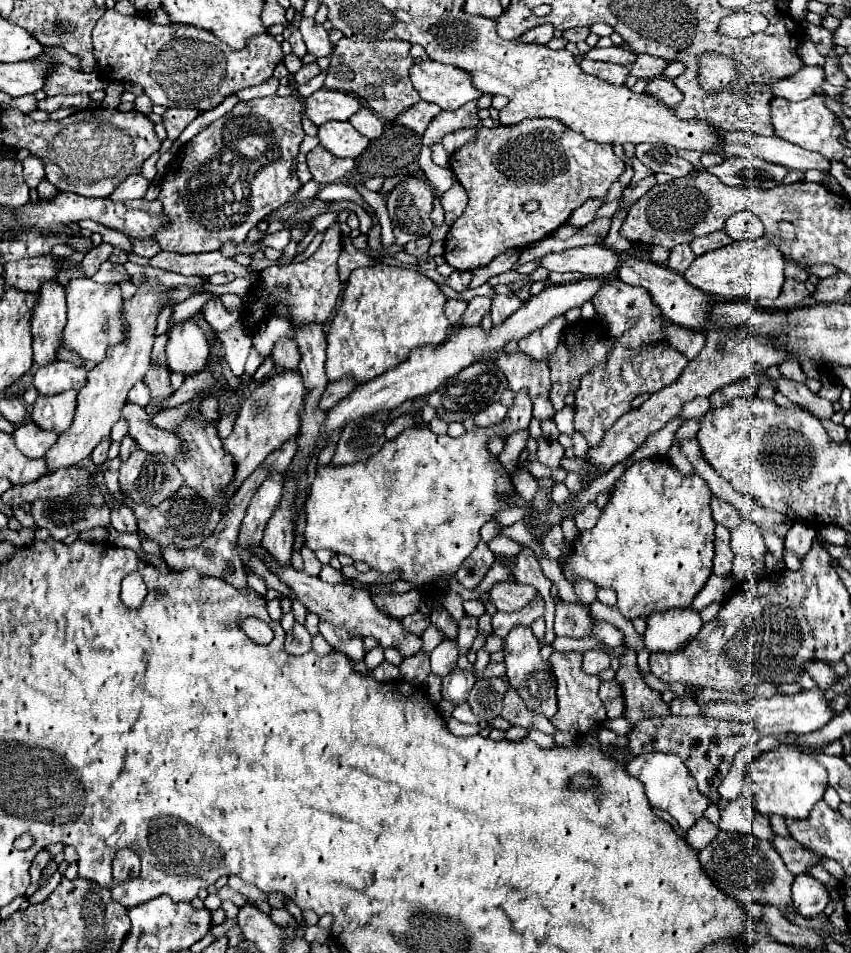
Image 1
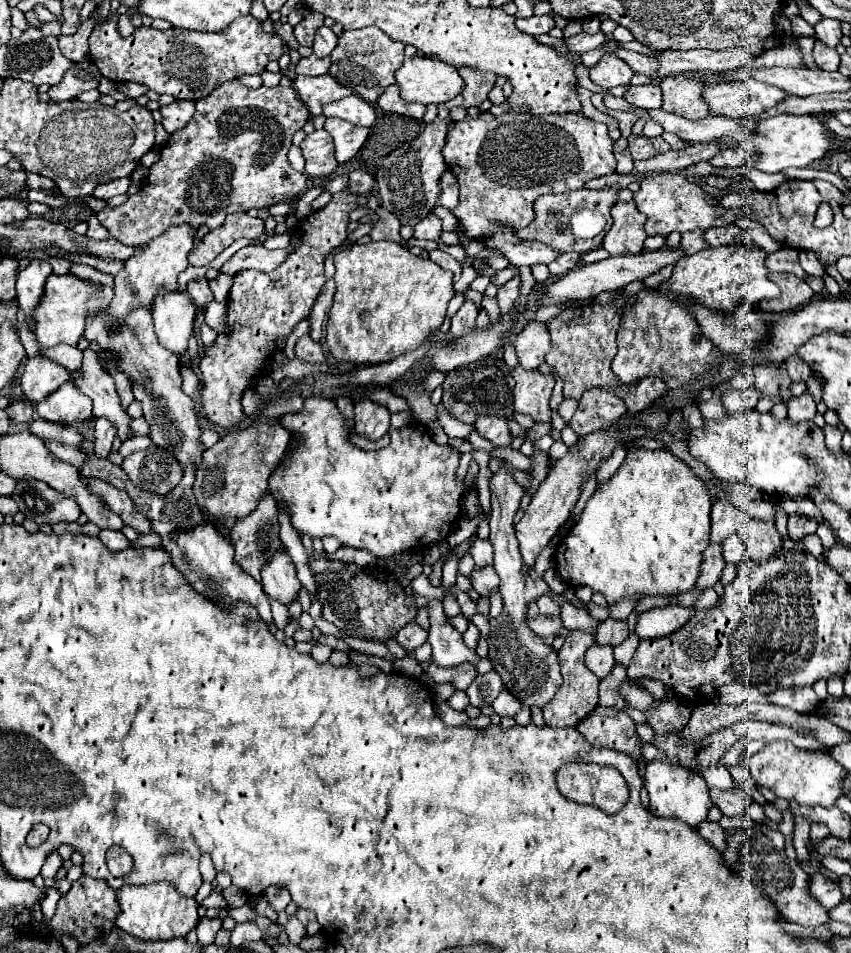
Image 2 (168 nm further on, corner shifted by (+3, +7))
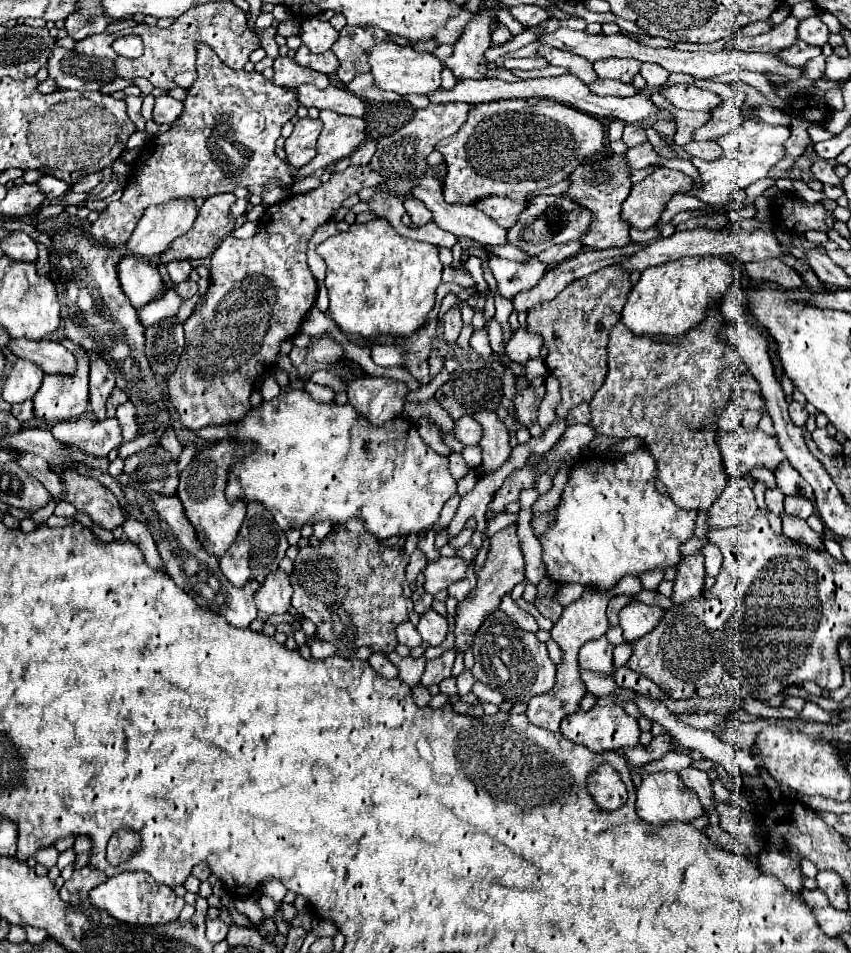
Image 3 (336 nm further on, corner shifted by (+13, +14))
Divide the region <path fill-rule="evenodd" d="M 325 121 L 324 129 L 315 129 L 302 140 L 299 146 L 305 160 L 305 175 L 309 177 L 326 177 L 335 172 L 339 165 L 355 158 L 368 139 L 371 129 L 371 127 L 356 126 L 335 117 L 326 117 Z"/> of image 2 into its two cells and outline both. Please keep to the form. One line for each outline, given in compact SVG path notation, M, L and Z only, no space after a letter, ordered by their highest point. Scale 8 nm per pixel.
M326 117L325 121L324 129L332 135L338 165L348 163L358 155L371 127L356 126L335 117Z
M315 129L299 148L305 160L305 175L309 177L326 177L339 167L332 135L326 129Z

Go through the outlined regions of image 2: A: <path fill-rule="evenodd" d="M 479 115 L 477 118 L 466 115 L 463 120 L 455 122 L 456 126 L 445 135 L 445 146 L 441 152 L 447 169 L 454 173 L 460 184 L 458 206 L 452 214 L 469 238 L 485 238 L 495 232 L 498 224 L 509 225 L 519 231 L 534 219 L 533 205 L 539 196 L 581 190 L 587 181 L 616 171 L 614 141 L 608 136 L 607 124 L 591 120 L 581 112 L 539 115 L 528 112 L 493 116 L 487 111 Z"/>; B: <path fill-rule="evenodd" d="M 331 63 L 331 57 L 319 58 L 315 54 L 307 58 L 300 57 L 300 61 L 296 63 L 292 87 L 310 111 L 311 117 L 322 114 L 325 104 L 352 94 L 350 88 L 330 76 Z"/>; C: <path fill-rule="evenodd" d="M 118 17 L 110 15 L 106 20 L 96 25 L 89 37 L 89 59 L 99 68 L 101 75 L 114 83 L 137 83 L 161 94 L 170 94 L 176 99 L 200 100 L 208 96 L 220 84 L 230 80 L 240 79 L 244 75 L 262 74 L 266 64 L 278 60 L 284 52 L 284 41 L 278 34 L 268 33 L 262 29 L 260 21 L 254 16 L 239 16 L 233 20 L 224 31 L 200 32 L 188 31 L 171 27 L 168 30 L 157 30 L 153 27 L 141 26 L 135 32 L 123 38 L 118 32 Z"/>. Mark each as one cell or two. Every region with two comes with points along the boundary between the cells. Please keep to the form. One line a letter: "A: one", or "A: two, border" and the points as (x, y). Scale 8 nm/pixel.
A: one
B: two, border (328, 74), (314, 76), (296, 75)
C: one

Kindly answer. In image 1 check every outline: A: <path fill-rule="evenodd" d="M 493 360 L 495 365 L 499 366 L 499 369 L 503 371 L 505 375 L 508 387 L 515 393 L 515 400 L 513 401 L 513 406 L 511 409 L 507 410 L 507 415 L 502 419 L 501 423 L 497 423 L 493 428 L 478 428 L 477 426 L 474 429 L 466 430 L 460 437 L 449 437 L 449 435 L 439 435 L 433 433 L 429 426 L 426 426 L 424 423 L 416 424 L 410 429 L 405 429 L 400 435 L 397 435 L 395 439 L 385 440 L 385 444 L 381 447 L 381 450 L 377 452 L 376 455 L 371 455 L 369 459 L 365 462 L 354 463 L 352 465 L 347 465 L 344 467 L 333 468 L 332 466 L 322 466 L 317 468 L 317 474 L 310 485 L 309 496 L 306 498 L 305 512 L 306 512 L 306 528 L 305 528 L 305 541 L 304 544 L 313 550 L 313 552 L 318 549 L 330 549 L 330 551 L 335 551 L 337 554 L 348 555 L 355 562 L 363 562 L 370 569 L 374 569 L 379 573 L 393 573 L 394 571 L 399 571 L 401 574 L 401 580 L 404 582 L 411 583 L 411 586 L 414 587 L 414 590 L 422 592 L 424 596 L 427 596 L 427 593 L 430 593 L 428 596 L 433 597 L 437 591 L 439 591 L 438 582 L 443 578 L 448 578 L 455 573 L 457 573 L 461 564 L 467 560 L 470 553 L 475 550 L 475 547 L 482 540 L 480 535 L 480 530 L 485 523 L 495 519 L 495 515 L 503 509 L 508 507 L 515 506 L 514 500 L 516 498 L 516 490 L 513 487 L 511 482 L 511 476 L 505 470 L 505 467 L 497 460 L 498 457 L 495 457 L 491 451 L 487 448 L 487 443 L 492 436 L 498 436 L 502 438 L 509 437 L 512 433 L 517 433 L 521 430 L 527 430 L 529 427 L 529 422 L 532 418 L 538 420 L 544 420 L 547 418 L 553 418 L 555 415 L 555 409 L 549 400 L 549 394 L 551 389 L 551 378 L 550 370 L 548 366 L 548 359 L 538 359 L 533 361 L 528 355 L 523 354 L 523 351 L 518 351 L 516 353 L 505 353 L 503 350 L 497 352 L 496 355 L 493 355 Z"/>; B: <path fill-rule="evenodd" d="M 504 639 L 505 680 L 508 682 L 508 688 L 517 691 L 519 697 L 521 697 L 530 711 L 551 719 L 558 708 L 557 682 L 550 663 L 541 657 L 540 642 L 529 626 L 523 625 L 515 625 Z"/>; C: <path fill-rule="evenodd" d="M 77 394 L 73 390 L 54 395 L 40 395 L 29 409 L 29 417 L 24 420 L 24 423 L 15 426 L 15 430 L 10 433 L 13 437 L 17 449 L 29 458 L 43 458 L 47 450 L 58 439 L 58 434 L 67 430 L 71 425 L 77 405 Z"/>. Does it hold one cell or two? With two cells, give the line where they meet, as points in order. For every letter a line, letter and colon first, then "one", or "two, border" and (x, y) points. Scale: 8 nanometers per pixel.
A: two, border (514, 392), (519, 389), (527, 391), (531, 401), (532, 417)
B: one
C: two, border (28, 418), (44, 430), (54, 431), (57, 434)

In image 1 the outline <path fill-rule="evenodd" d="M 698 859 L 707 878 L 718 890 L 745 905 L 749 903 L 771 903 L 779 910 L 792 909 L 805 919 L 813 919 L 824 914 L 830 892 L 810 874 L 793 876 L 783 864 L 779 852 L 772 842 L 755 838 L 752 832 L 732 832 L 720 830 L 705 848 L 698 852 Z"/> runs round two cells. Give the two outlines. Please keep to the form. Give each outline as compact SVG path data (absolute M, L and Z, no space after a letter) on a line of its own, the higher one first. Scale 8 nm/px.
M720 830L705 848L698 852L698 859L707 878L718 890L745 905L749 903L771 903L779 910L792 908L791 884L795 876L783 864L779 852L772 842L755 838L752 832Z
M802 873L795 876L791 884L792 910L805 919L813 919L824 914L830 892L824 885L810 874Z

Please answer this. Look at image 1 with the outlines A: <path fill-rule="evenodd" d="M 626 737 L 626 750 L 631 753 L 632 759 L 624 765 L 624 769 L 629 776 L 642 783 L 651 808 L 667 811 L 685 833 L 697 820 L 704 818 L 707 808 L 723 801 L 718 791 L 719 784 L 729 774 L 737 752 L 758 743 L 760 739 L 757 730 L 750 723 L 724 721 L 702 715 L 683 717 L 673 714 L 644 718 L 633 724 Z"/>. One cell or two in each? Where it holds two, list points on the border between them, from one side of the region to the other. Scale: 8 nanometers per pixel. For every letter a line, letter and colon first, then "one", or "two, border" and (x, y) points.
A: two, border (632, 756), (653, 750), (674, 752), (694, 779), (697, 790), (704, 794), (712, 803)

